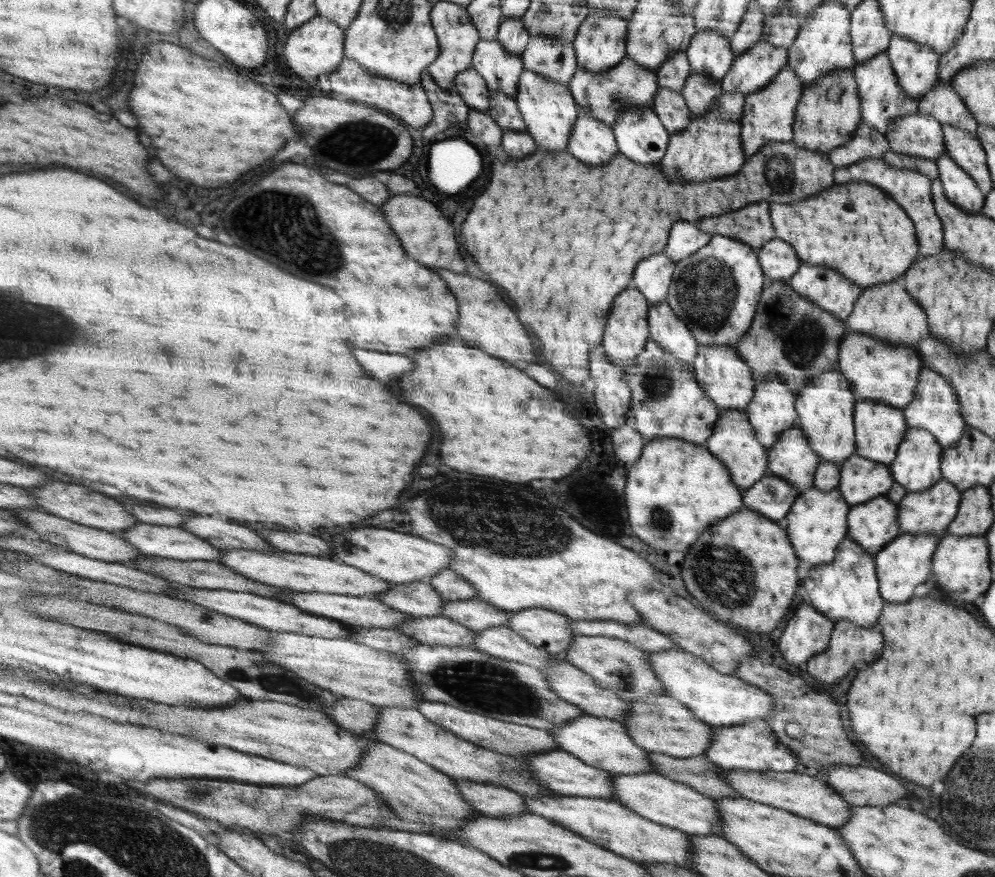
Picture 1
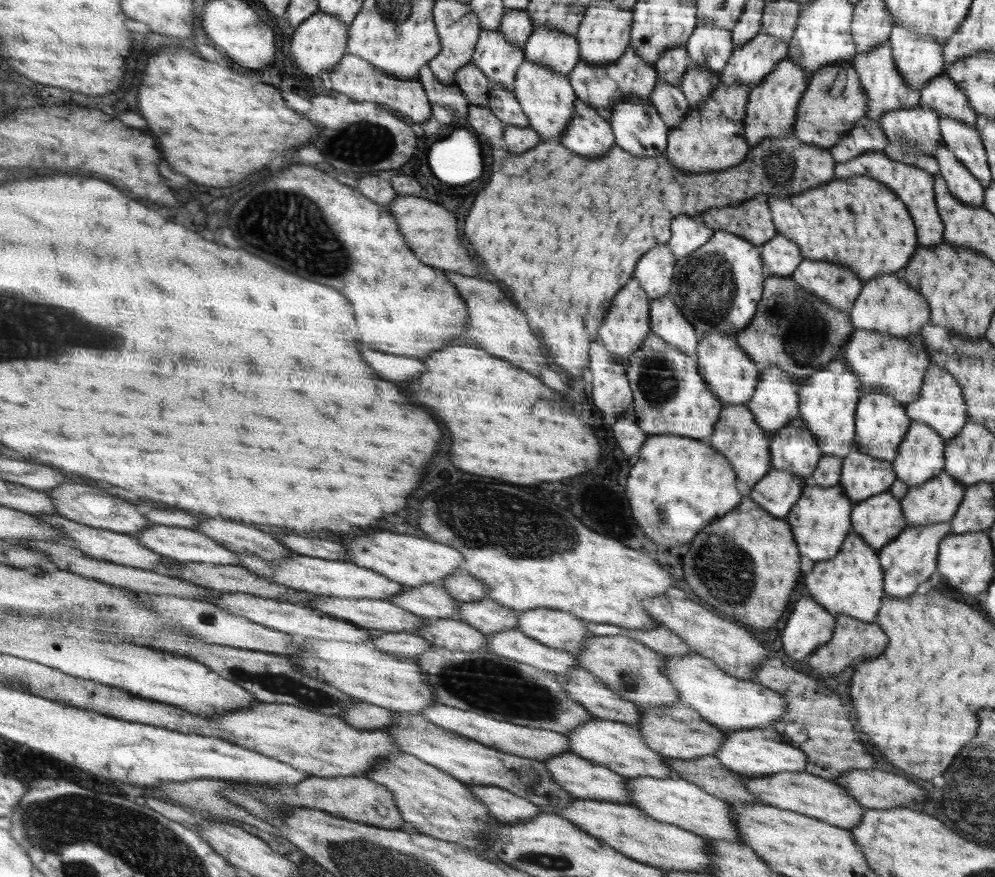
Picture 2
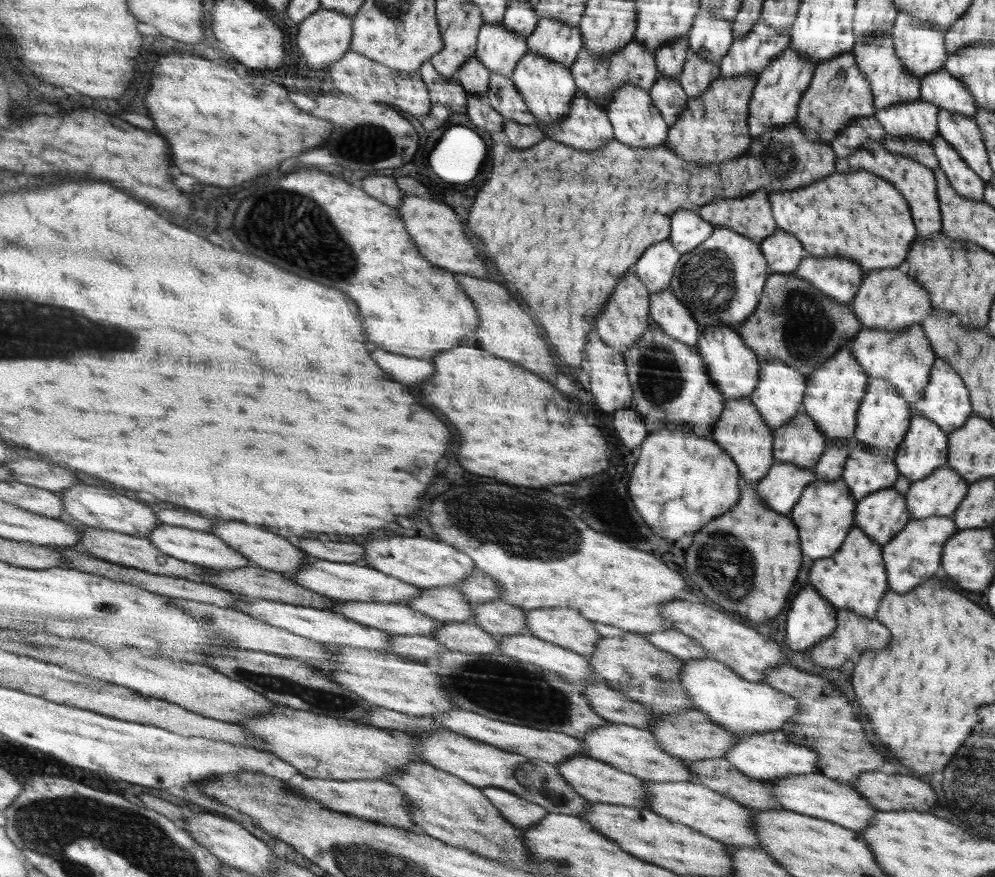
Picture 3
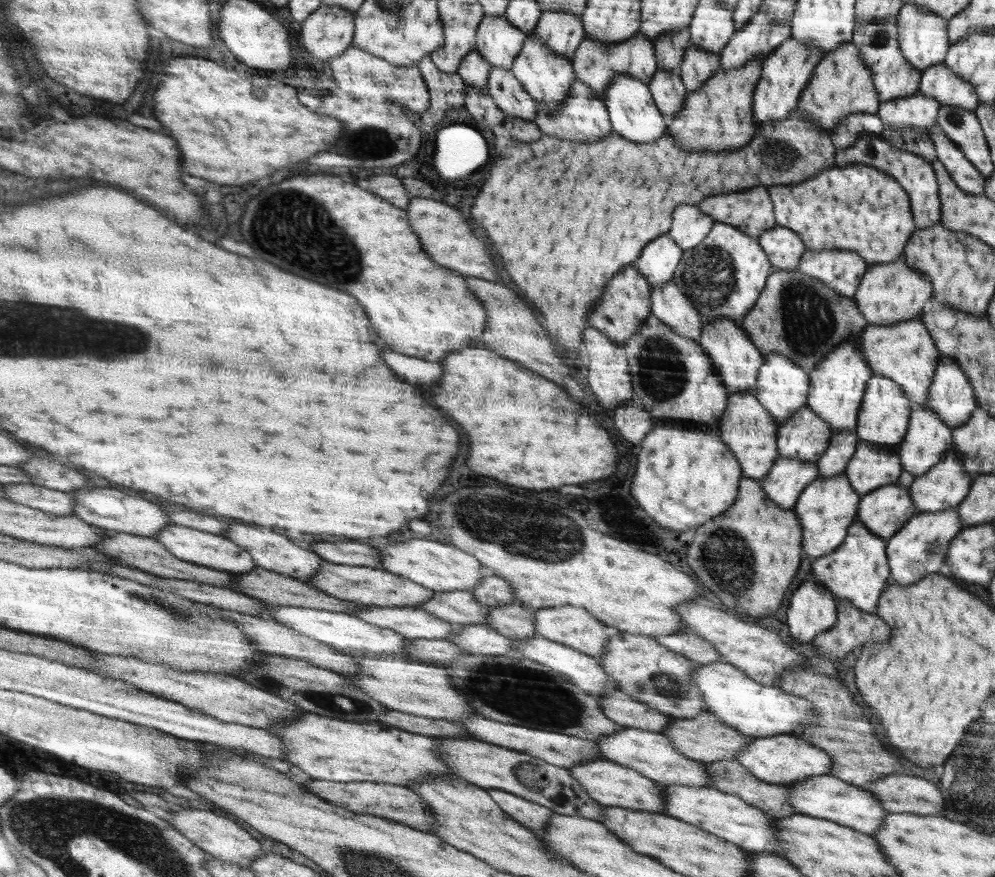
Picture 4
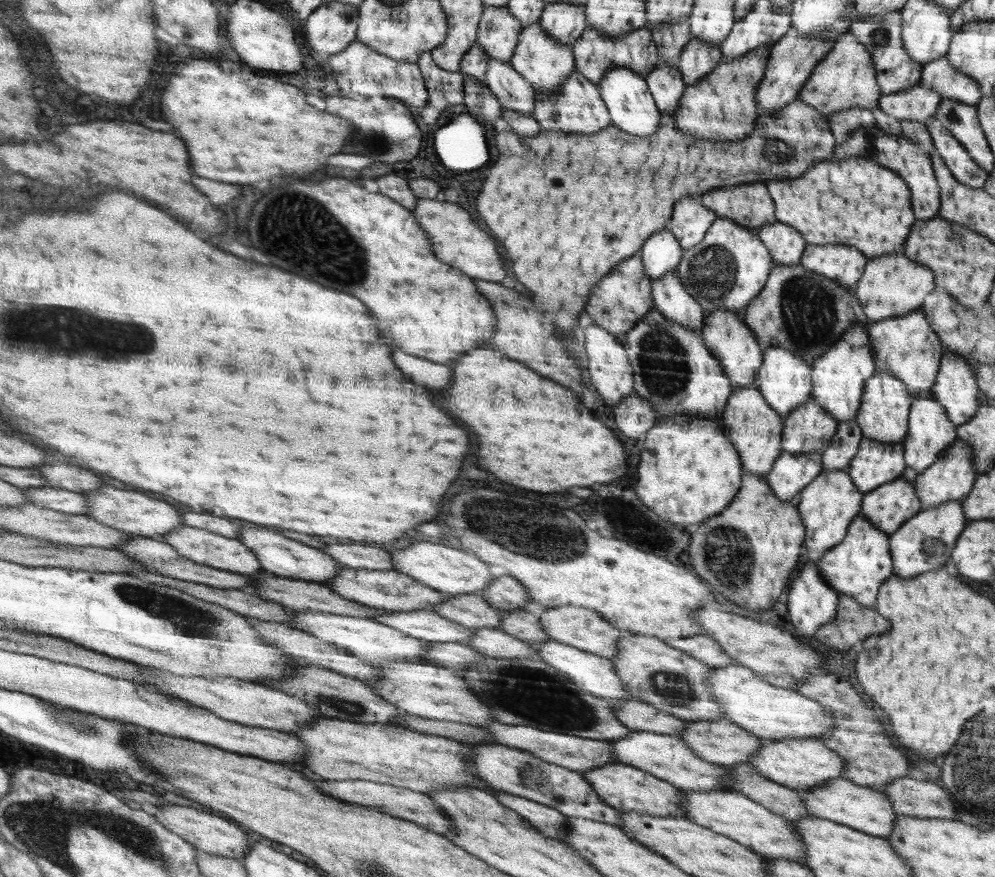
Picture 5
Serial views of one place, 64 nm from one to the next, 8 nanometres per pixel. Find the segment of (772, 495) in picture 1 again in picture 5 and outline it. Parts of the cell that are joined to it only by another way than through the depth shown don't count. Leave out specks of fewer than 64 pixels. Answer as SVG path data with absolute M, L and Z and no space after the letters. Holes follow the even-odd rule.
M814 451L808 454L782 452L776 464L764 475L773 493L783 501L796 502L798 494L812 484L814 478L823 472L822 454Z

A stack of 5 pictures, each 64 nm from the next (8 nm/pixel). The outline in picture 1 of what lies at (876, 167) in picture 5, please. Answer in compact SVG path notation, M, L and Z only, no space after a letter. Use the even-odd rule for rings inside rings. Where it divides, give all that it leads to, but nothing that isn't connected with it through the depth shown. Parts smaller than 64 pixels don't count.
M868 182L834 184L830 190L821 190L818 194L810 195L806 200L803 199L802 202L788 205L773 204L770 205L770 210L772 210L776 236L794 246L802 264L824 268L830 266L828 270L842 270L846 278L854 281L862 292L876 285L901 280L920 254L920 243L918 243L913 219L884 190Z

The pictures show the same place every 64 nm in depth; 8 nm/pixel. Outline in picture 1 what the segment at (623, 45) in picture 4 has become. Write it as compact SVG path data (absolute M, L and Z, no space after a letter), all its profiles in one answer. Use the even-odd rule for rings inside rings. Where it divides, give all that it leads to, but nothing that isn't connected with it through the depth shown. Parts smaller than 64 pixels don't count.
M625 57L620 64L612 69L602 70L601 73L589 71L584 67L578 68L572 80L567 84L579 109L590 111L593 117L600 119L613 128L613 124L620 118L621 112L630 107L642 107L648 114L651 112L654 97L660 88L657 73Z

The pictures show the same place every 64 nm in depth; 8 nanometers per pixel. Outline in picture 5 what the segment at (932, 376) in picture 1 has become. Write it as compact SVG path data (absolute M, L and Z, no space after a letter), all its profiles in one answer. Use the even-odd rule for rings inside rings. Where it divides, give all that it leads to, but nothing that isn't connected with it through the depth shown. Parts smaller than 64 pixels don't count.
M945 351L932 392L956 426L977 414L978 387L969 362L954 351Z

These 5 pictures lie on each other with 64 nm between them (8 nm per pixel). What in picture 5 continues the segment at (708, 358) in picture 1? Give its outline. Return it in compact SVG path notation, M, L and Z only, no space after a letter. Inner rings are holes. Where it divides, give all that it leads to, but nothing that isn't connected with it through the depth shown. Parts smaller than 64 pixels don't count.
M724 309L712 311L705 315L701 333L714 356L718 358L719 362L722 362L723 369L733 380L734 386L748 386L756 380L754 376L756 376L758 368L763 365L761 345L757 335L744 322L742 314Z

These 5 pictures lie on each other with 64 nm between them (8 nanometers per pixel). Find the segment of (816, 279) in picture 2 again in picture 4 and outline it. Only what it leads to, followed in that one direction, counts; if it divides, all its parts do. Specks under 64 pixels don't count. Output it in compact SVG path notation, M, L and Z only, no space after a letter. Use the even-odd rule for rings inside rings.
M848 250L808 251L801 258L798 270L806 276L816 277L833 291L853 298L865 277L866 262L856 252Z

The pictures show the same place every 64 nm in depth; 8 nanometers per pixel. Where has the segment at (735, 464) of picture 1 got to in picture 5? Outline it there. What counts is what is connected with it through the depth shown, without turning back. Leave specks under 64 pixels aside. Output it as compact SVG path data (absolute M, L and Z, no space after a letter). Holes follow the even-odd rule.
M754 381L748 386L738 387L733 396L729 398L729 405L725 406L724 414L720 419L726 428L728 438L732 438L738 446L738 452L742 450L741 462L748 473L764 476L776 464L781 456L784 418L763 397L758 383Z

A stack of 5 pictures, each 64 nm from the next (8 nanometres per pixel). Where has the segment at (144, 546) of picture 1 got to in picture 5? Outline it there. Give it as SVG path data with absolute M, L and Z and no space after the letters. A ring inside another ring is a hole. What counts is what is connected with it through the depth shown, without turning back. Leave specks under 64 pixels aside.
M182 526L182 530L174 530L174 534L166 536L166 540L182 550L186 558L194 558L196 562L210 564L216 568L252 574L260 570L256 556L240 542L204 528Z

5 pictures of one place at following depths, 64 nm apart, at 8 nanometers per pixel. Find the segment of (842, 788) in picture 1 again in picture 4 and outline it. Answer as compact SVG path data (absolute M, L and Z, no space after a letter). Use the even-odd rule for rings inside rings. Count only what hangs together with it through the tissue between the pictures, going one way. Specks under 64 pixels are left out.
M886 776L864 787L874 793L890 813L944 814L944 800L940 790L916 776Z

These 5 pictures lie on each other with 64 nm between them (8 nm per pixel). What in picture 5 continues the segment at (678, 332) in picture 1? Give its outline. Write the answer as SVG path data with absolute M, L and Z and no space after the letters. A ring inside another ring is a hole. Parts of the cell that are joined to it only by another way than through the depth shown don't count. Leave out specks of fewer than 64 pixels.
M676 269L670 274L652 280L653 306L667 319L700 331L704 324L706 310L676 276Z

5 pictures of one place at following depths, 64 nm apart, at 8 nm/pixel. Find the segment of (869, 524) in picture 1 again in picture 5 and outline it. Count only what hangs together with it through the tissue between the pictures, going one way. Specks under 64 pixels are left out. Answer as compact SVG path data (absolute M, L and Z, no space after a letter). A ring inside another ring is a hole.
M900 476L865 493L860 515L890 536L922 507L915 484Z

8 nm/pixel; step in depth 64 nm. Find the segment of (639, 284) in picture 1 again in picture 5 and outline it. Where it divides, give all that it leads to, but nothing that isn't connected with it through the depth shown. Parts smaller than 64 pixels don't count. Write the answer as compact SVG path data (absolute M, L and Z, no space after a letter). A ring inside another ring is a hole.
M669 227L649 236L650 242L642 246L642 260L645 273L653 280L670 274L677 268L684 253L681 243Z

